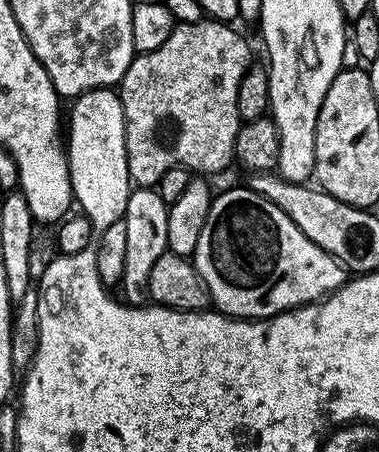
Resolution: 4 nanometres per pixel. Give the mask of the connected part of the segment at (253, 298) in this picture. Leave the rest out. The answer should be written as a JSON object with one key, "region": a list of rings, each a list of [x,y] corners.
{"region":[[[247,186],[228,188],[221,196],[219,194],[213,195],[210,214],[206,214],[206,226],[202,226],[202,234],[198,238],[198,246],[190,259],[196,265],[196,273],[200,275],[200,280],[204,283],[205,290],[208,291],[209,301],[223,315],[243,318],[249,322],[276,316],[280,312],[288,312],[291,308],[301,308],[304,304],[315,304],[323,300],[325,296],[329,296],[331,292],[336,292],[346,282],[346,269],[339,260],[334,259],[329,252],[322,250],[314,242],[310,242],[310,238],[306,238],[306,234],[302,234],[302,230],[298,230],[298,226],[294,226],[291,218],[286,214],[282,214],[282,210],[278,210],[278,206],[274,206],[274,202],[262,198],[262,194],[258,194],[253,188]]]}

